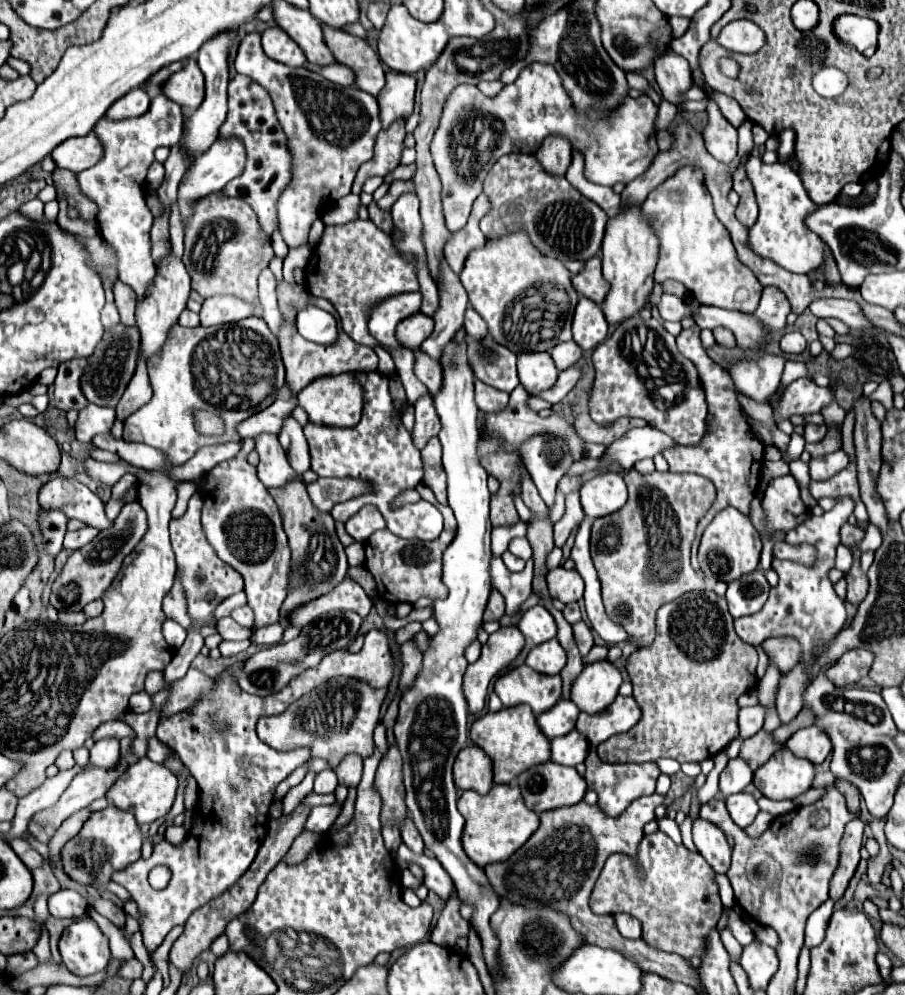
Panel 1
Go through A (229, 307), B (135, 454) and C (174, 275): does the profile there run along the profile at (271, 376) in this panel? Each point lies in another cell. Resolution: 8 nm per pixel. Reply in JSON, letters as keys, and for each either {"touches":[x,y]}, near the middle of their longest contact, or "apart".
{"A":{"touches":[225,323]},"B":{"touches":[150,446]},"C":{"touches":[164,345]}}

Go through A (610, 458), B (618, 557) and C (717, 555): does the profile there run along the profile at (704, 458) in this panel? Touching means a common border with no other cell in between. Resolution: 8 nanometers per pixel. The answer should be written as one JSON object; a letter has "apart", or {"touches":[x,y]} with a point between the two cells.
{"A":{"touches":[667,447]},"B":{"touches":[704,515]},"C":{"touches":[708,525]}}

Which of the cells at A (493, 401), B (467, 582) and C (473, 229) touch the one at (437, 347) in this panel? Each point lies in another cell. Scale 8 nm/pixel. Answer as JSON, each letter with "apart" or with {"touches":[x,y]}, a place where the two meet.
{"A":"apart","B":{"touches":[444,349]},"C":{"touches":[450,268]}}

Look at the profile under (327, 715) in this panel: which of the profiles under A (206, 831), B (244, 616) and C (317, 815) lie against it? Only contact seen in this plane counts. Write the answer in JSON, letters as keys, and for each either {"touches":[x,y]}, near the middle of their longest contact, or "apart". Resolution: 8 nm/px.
{"A":{"touches":[296,701]},"B":"apart","C":"apart"}

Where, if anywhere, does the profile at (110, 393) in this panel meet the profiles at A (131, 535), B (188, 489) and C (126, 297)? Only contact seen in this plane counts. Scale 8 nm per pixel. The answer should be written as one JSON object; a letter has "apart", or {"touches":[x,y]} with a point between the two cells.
{"A":"apart","B":"apart","C":{"touches":[127,326]}}

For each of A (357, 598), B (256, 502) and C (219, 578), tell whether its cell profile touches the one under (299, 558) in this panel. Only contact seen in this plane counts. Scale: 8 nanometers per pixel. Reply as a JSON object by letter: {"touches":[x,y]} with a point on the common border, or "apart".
{"A":{"touches":[314,599]},"B":{"touches":[288,548]},"C":"apart"}

